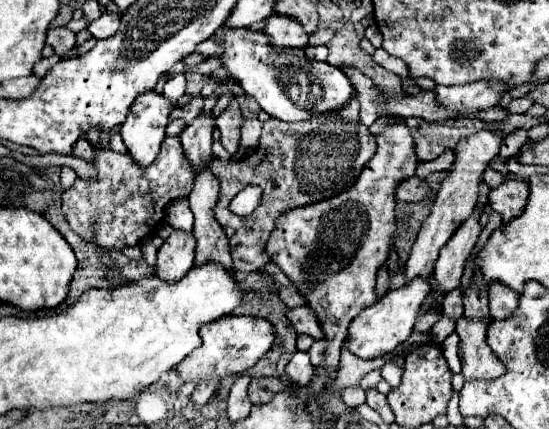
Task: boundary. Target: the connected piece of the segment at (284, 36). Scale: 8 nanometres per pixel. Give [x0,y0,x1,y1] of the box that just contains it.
[262,16,308,50]

